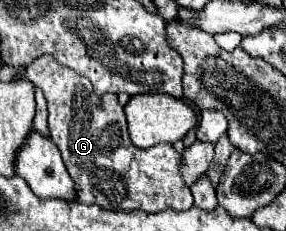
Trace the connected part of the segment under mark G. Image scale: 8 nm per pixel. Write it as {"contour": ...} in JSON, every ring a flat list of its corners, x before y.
{"contour":[[50,56,34,60,24,70,24,76,34,86,42,88,48,100,50,138,58,150,62,150,62,160,74,180,76,202,126,212,192,208,192,192,180,176,182,154,176,152,171,143,161,143,148,149,136,148,130,142,126,116,116,94,96,96,90,80,58,64]]}

